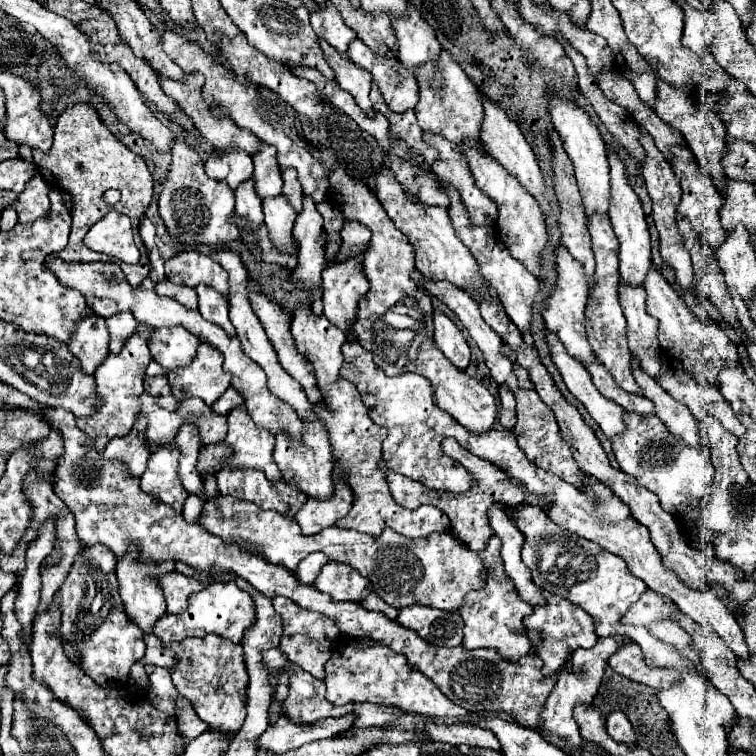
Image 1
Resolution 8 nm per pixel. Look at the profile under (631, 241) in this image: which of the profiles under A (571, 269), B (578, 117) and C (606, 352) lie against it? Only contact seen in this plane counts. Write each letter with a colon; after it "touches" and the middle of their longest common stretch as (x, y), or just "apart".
A: apart
B: touches (609, 182)
C: touches (618, 249)

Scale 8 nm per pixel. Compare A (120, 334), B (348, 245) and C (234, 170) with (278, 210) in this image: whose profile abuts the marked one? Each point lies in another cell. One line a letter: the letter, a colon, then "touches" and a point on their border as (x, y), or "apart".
A: apart
B: apart
C: apart

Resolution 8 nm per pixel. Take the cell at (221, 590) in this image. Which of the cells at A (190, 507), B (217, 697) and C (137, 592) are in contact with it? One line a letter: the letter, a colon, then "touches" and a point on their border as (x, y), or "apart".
A: apart
B: touches (204, 636)
C: touches (156, 621)

